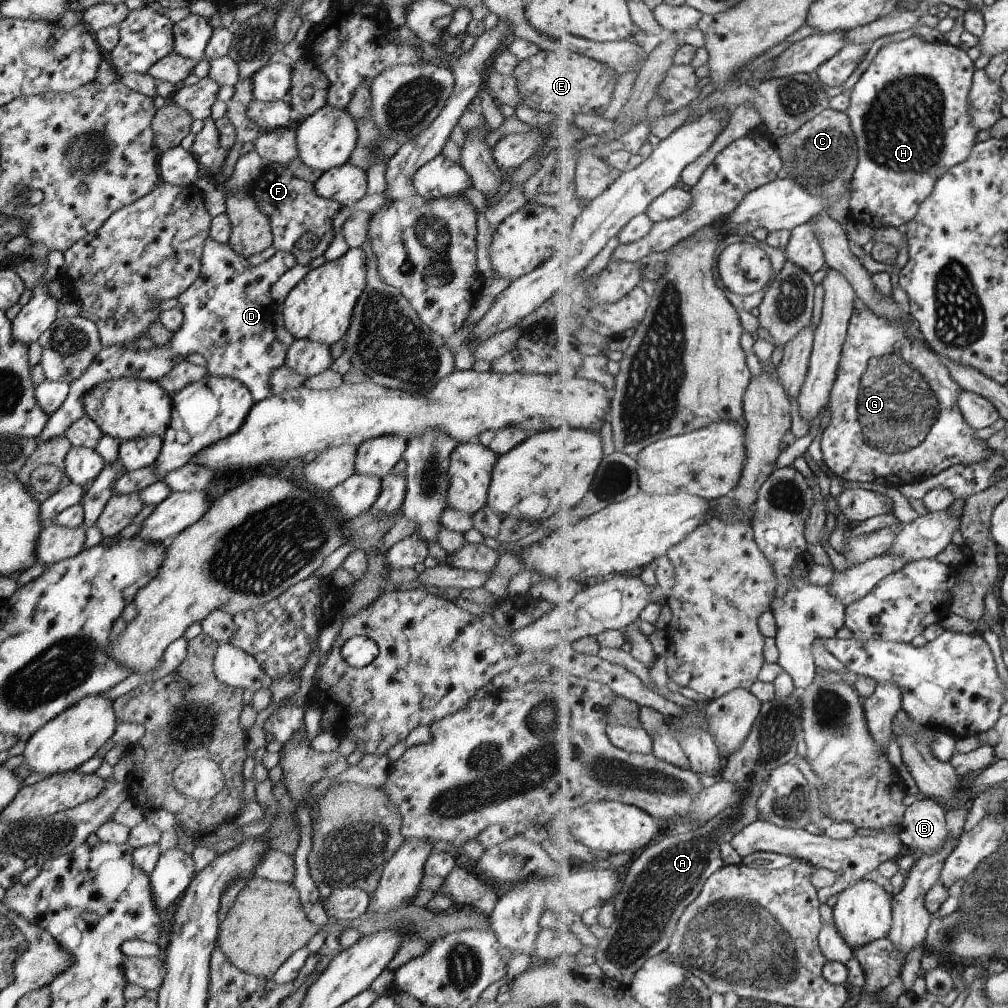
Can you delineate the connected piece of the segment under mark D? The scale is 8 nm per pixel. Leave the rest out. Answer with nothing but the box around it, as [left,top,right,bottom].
[35,237,295,444]

